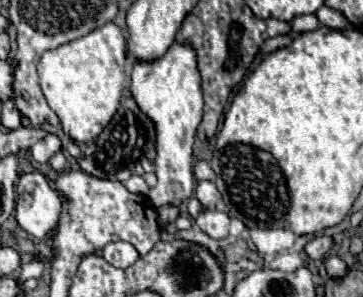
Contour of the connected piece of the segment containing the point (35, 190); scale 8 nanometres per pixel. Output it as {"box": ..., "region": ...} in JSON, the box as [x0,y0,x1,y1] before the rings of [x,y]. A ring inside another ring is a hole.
{"box":[17,172,61,240],"region":[[[29,172],[19,178],[17,186],[17,222],[19,226],[43,240],[55,226],[61,212],[61,200],[41,172]]]}

